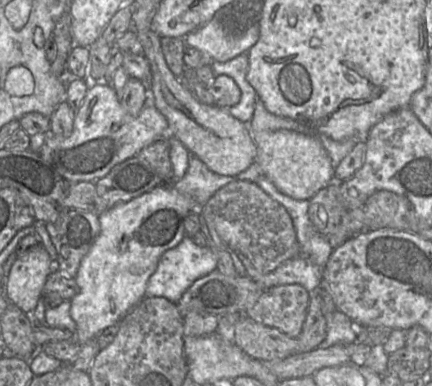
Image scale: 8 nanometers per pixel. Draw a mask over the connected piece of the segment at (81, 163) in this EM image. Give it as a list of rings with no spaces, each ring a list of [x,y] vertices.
[[[110,83],[95,84],[88,88],[80,108],[76,111],[72,133],[68,137],[59,137],[51,130],[34,134],[30,136],[29,150],[49,162],[66,180],[90,182],[104,177],[117,164],[136,157],[137,153],[145,146],[166,136],[170,137],[167,119],[155,106],[143,106],[141,111],[133,116],[123,108]]]

